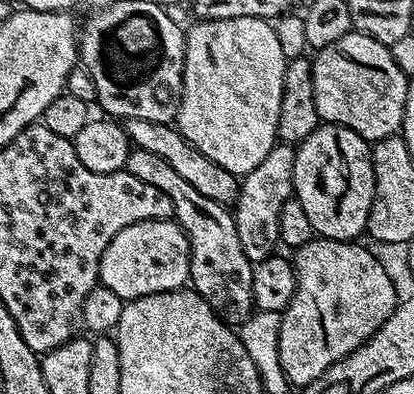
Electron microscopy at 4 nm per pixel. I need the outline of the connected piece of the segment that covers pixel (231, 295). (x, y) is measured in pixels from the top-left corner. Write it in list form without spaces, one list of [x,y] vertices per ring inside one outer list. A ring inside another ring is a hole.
[[[131,148],[125,168],[136,175],[136,179],[144,179],[144,183],[160,187],[160,191],[172,199],[173,220],[185,231],[190,243],[189,284],[194,292],[199,293],[204,303],[208,303],[208,307],[212,307],[216,316],[227,325],[237,327],[245,323],[256,311],[252,295],[255,262],[250,261],[248,255],[244,255],[244,247],[240,247],[233,212],[227,206],[208,199],[208,195],[200,195],[192,183],[187,183],[163,157],[152,151]]]

